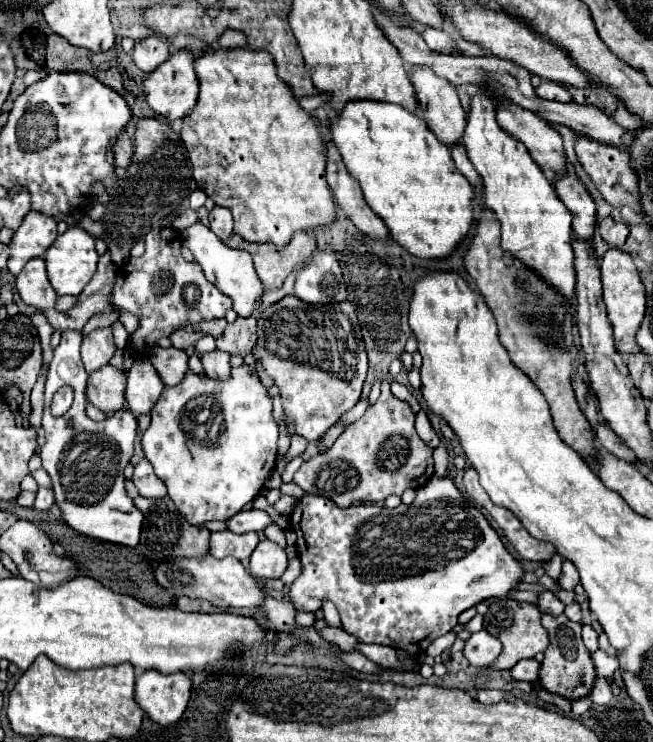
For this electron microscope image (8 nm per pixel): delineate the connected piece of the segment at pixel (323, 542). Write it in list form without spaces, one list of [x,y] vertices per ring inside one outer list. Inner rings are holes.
[[[431,477],[427,485],[417,489],[415,503],[399,505],[395,509],[381,507],[381,505],[351,505],[347,509],[341,509],[341,507],[335,507],[335,503],[331,503],[329,499],[319,497],[319,495],[305,495],[301,501],[297,501],[297,505],[295,505],[295,509],[293,509],[291,517],[289,517],[289,519],[293,519],[293,529],[297,533],[297,553],[299,553],[299,559],[303,563],[301,575],[293,581],[293,585],[289,589],[289,595],[291,595],[291,601],[295,603],[295,607],[299,611],[317,611],[321,607],[321,601],[329,599],[329,601],[335,603],[335,607],[337,607],[337,611],[341,615],[343,629],[349,631],[351,635],[359,637],[361,643],[389,645],[389,647],[403,649],[403,651],[417,657],[417,655],[425,653],[425,649],[431,645],[431,641],[435,641],[437,637],[441,637],[441,635],[455,629],[459,613],[463,613],[465,609],[477,605],[479,601],[485,601],[485,599],[491,599],[491,597],[507,597],[507,593],[519,585],[521,575],[523,575],[521,565],[507,553],[505,545],[501,543],[501,539],[493,531],[493,527],[487,523],[483,513],[479,513],[479,509],[473,507],[469,501],[465,503],[459,489],[455,487],[455,483],[449,477],[443,477],[443,479]]]

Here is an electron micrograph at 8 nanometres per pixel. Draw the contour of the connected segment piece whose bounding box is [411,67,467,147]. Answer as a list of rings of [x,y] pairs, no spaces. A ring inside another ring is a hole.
[[[427,67],[411,69],[411,83],[417,91],[417,99],[425,105],[425,121],[429,129],[445,143],[453,147],[461,141],[461,131],[467,125],[467,113],[459,103],[457,91],[445,79],[439,79]]]

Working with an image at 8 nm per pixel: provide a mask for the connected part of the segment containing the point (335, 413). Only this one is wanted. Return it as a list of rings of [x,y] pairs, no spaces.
[[[287,295],[269,305],[257,321],[257,343],[253,347],[253,357],[257,363],[261,363],[263,373],[279,387],[283,409],[295,421],[295,433],[307,441],[321,439],[325,431],[335,425],[339,417],[361,397],[361,387],[367,373],[367,353],[363,347],[363,337],[359,335],[355,307],[349,301],[311,305]]]

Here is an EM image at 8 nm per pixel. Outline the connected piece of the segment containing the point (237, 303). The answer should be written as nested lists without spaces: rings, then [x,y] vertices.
[[[201,221],[193,223],[187,231],[185,231],[185,247],[193,253],[195,261],[201,265],[201,269],[205,271],[205,277],[219,289],[223,291],[225,295],[229,295],[233,299],[233,309],[237,311],[237,315],[241,317],[247,317],[251,315],[253,311],[253,305],[255,301],[261,297],[263,293],[263,283],[261,279],[257,277],[257,271],[253,267],[253,261],[251,261],[251,255],[247,251],[241,251],[241,249],[231,249],[227,247],[223,241],[217,239],[217,235],[207,227],[203,225]]]

